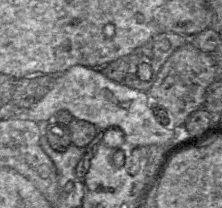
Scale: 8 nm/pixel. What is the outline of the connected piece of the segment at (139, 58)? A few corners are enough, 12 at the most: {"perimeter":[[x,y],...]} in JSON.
{"perimeter":[[155,35],[127,57],[121,84],[148,92],[170,55],[188,42]]}

